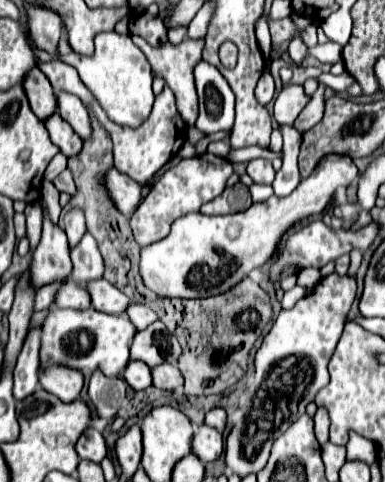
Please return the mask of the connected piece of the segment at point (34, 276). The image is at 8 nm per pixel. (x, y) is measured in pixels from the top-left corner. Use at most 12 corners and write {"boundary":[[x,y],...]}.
{"boundary":[[44,215],[32,251],[30,285],[66,281],[72,273],[66,233]]}

